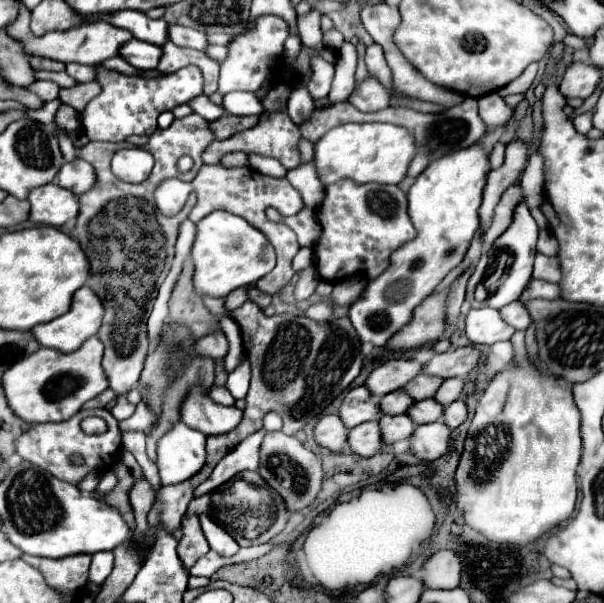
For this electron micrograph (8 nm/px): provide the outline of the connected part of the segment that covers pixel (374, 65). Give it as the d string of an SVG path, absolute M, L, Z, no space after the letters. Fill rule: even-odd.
M372 43L368 49L366 49L366 65L368 65L368 71L372 77L376 77L384 87L388 87L392 93L392 73L390 73L390 67L384 59L384 51L378 43Z

